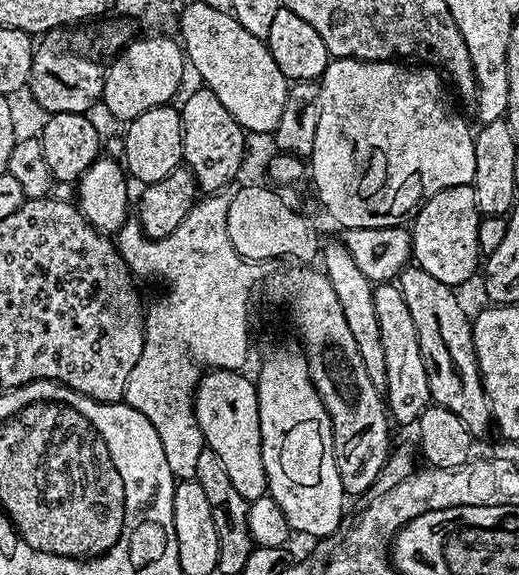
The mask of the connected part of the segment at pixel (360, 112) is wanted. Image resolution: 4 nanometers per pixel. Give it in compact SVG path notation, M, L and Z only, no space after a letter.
M333 58L319 77L322 114L315 130L311 176L313 172L322 206L341 223L342 229L400 225L405 215L408 217L435 194L460 184L472 184L475 178L474 133L445 101L450 89L442 73L432 66L421 66L418 72L409 67L413 66L388 60Z

